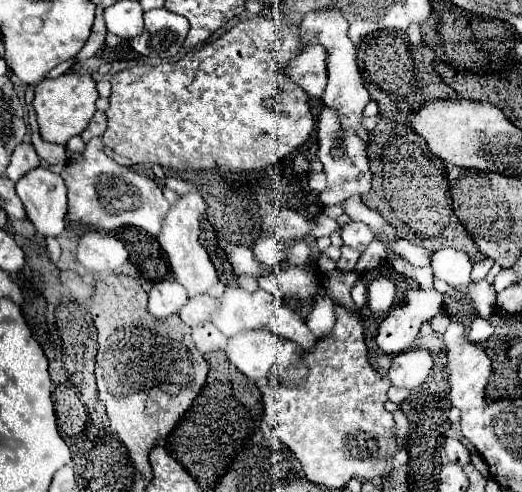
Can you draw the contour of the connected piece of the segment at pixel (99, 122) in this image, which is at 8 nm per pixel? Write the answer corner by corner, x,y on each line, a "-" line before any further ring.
96,112
94,118
90,120
90,124
86,126
86,130
80,134
84,142
88,142
90,138
96,138
96,136
102,136
106,130
106,114
104,112

